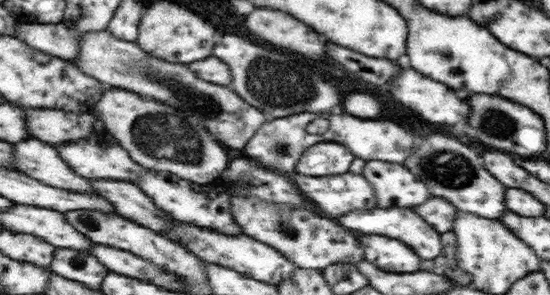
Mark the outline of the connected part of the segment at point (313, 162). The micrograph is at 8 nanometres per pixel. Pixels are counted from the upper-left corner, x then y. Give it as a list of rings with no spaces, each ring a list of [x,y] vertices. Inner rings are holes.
[[[318,143],[306,151],[306,159],[298,163],[300,175],[340,175],[346,173],[354,161],[353,152],[340,143]]]

